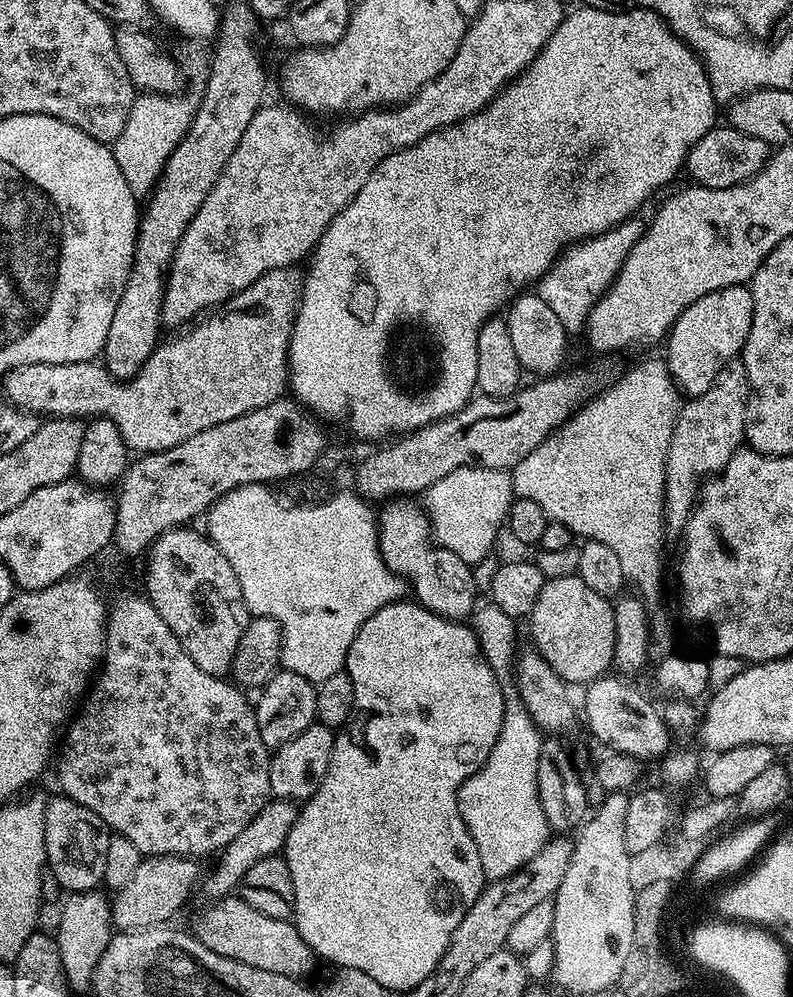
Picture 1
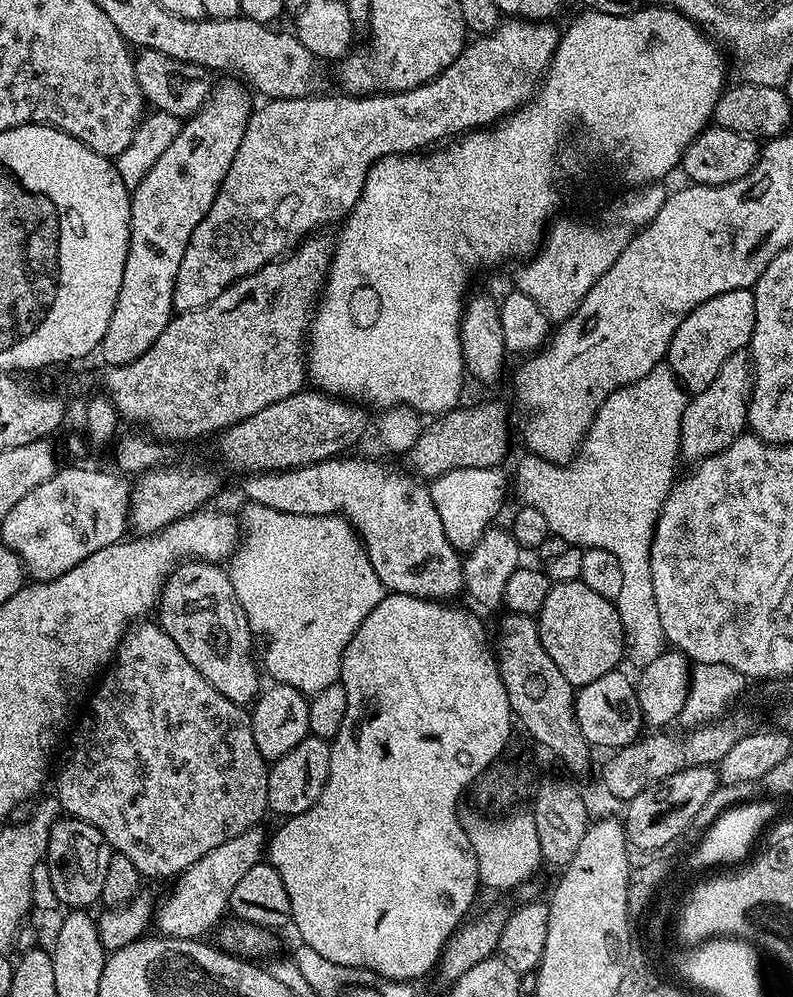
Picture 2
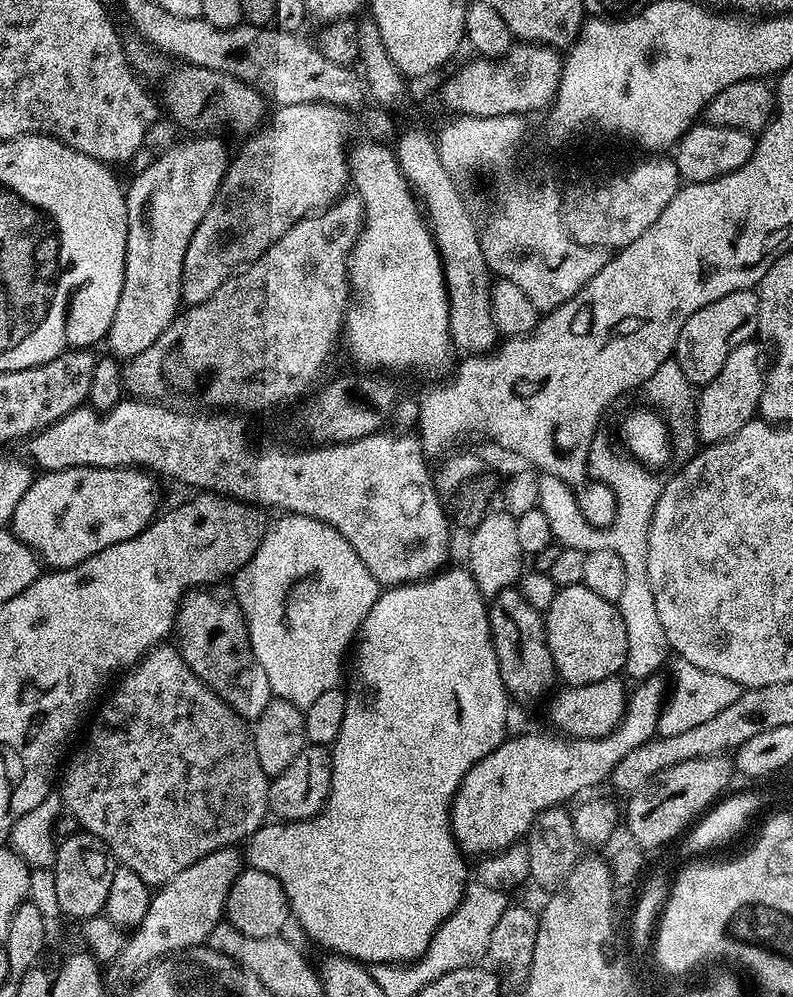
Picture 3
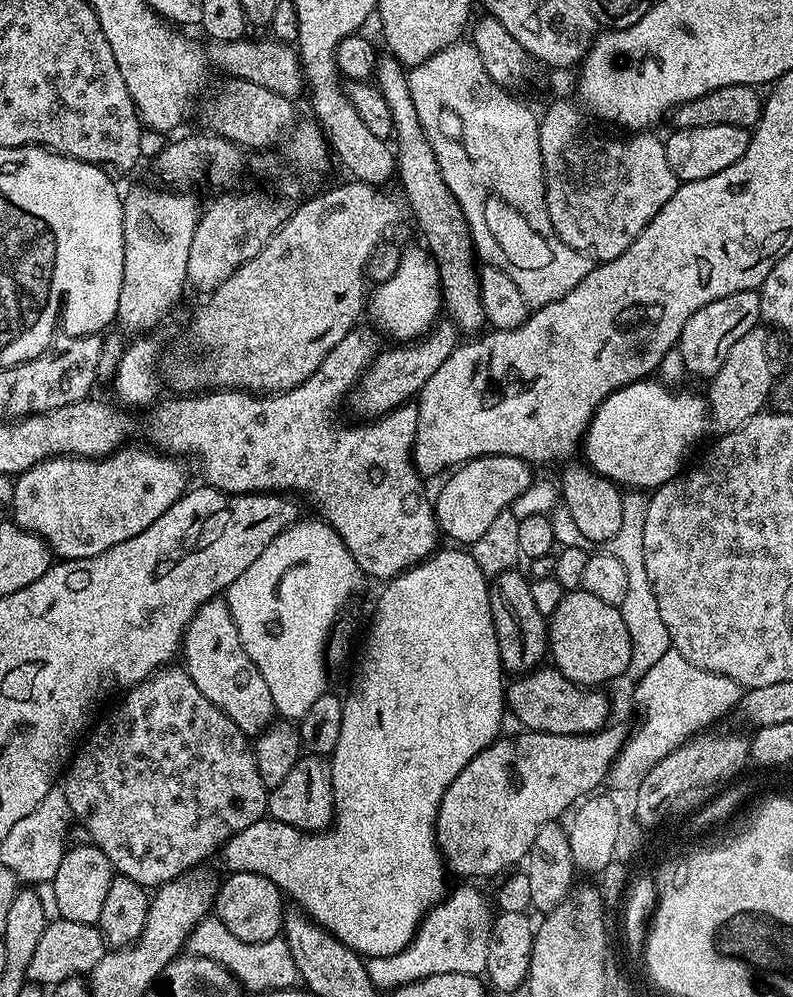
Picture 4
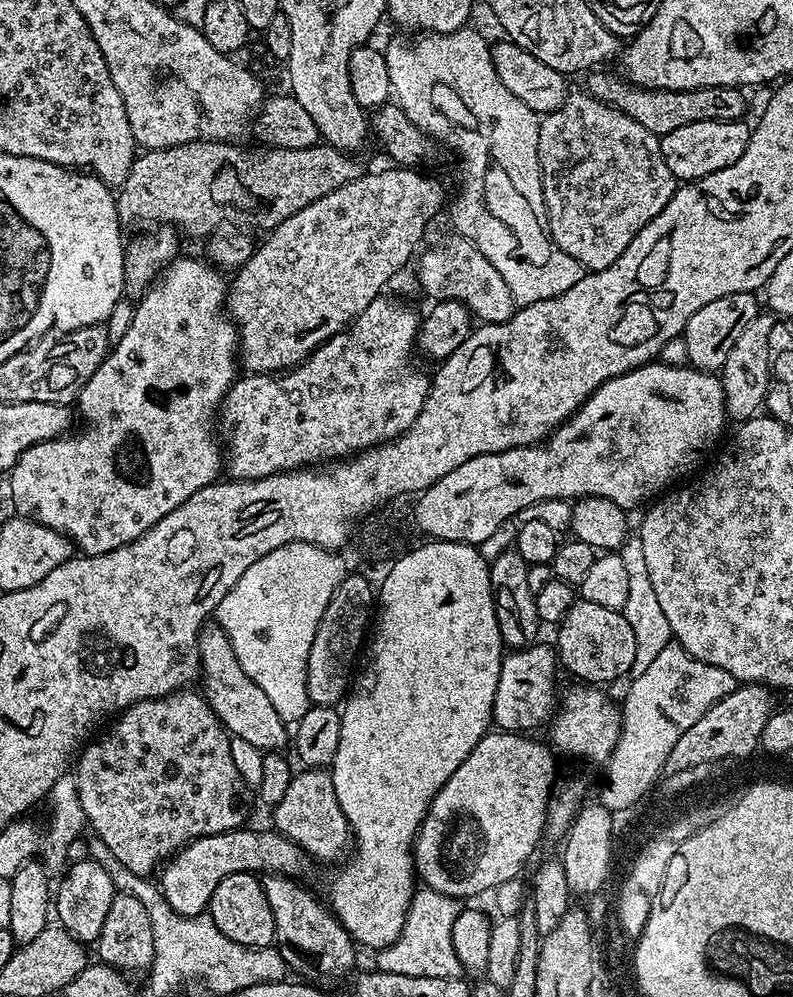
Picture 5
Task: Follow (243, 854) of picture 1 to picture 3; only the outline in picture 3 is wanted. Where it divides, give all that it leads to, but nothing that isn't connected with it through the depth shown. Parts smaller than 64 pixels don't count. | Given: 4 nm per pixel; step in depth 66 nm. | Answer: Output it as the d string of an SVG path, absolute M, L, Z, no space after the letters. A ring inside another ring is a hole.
M233 846L198 858L194 866L186 866L182 874L174 874L170 882L159 885L158 890L151 893L149 909L131 933L133 936L125 939L123 950L107 965L107 979L135 981L162 957L203 945L211 931L225 919L224 903L241 871L242 852Z

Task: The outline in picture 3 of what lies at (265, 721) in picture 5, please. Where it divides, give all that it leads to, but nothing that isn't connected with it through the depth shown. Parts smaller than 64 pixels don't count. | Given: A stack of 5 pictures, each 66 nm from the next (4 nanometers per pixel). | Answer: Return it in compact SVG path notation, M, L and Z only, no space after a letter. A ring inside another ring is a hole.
M204 586L199 590L192 590L185 595L180 602L180 608L176 611L175 639L178 641L180 655L190 666L190 670L204 684L207 684L213 692L217 692L226 703L236 712L237 716L249 722L254 722L266 710L266 706L272 701L272 687L270 678L266 678L266 670L256 663L256 655L250 646L248 627L244 621L244 615L240 609L240 603L236 601L235 591L225 586Z

